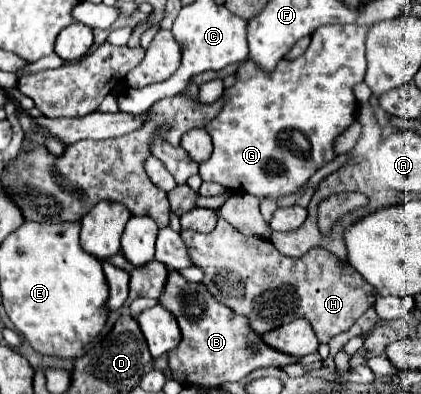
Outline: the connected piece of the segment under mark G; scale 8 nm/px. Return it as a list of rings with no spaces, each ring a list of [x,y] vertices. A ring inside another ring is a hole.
[[[353,23],[353,25],[325,25],[325,27],[319,27],[319,31],[315,31],[313,37],[311,37],[311,45],[309,45],[309,49],[305,51],[305,55],[301,55],[301,57],[295,59],[295,61],[287,61],[287,59],[285,59],[285,61],[279,63],[279,67],[271,73],[271,77],[269,77],[269,73],[261,73],[251,61],[245,61],[245,63],[239,67],[239,71],[237,71],[237,83],[235,83],[233,87],[225,89],[225,107],[221,109],[221,113],[219,113],[213,121],[209,121],[209,123],[205,125],[205,129],[209,131],[211,139],[213,139],[213,153],[211,153],[211,157],[209,157],[207,161],[203,161],[203,163],[199,165],[199,175],[201,175],[201,179],[203,179],[203,181],[219,183],[219,185],[223,185],[223,187],[227,187],[227,189],[235,189],[235,191],[239,191],[239,187],[241,187],[245,193],[251,193],[251,195],[257,195],[257,197],[271,197],[271,199],[275,199],[275,197],[283,197],[283,195],[295,193],[321,165],[325,165],[327,161],[331,161],[331,159],[335,157],[335,153],[333,153],[333,149],[331,149],[333,139],[335,139],[337,135],[341,135],[347,127],[351,127],[353,121],[355,121],[357,99],[355,99],[355,95],[353,95],[353,85],[359,83],[359,81],[363,81],[365,71],[367,71],[367,59],[365,59],[365,39],[367,39],[367,33],[369,33],[369,27],[367,27],[367,25],[355,25],[355,23]],[[293,131],[299,131],[299,133],[307,139],[307,145],[309,145],[309,147],[305,147],[305,149],[297,147],[297,145],[293,143],[293,139],[291,139],[291,133],[293,133]]]

